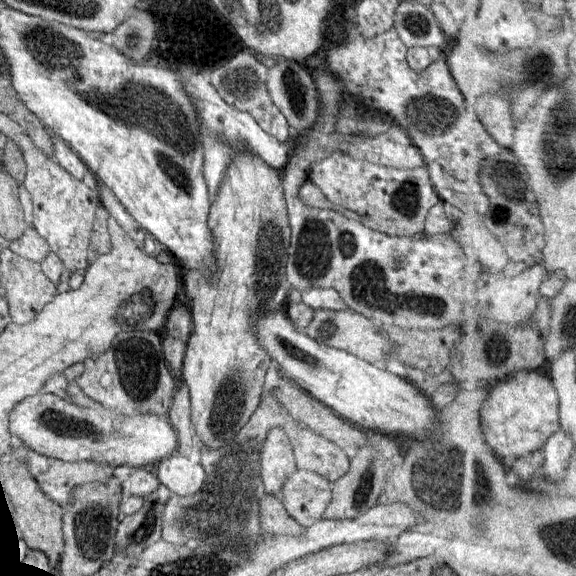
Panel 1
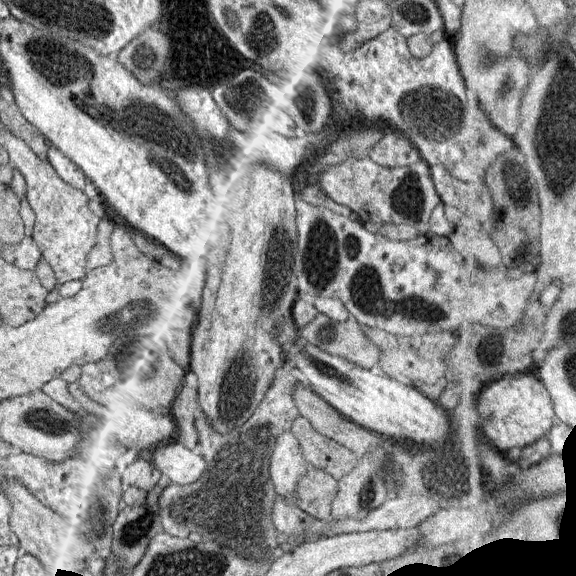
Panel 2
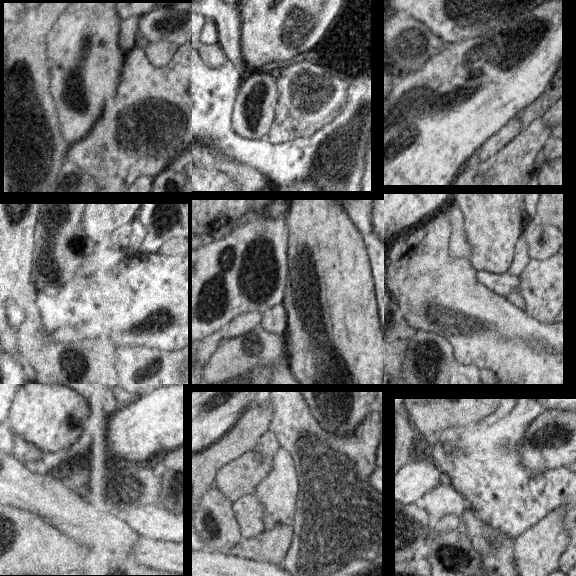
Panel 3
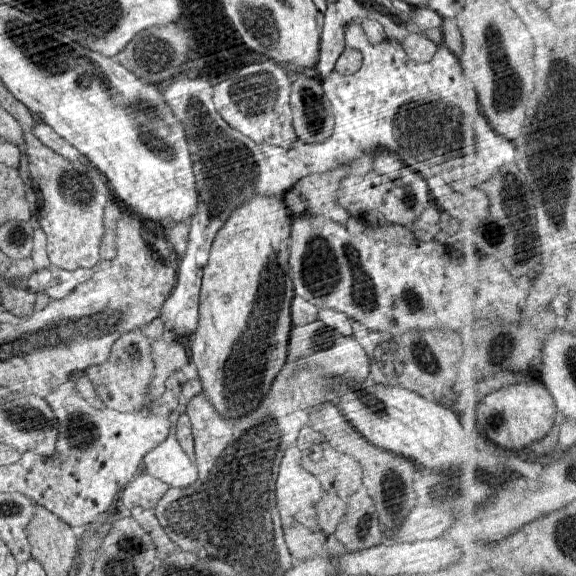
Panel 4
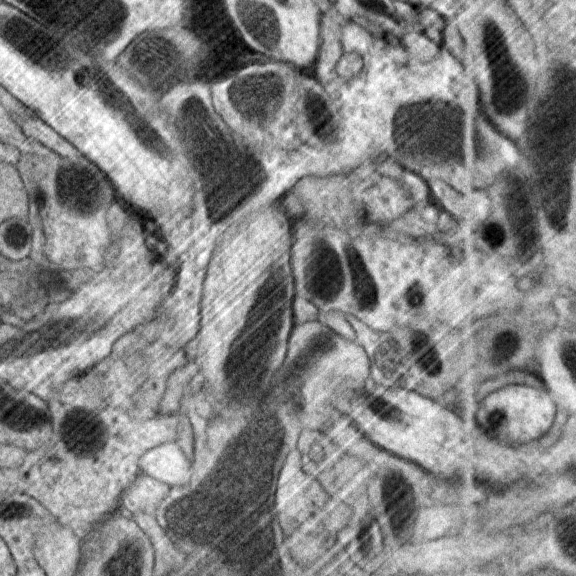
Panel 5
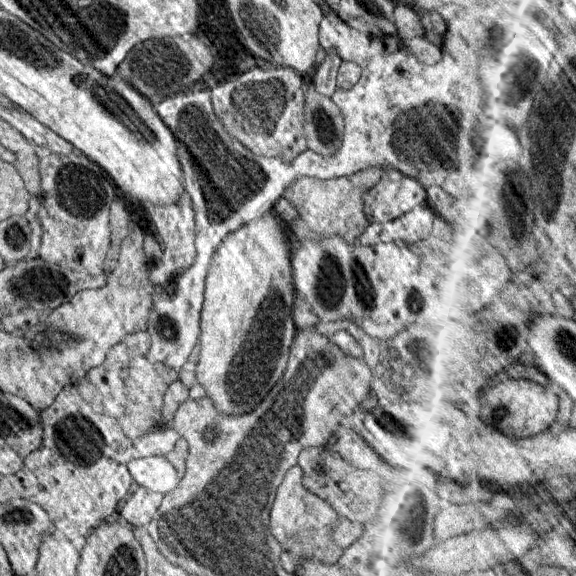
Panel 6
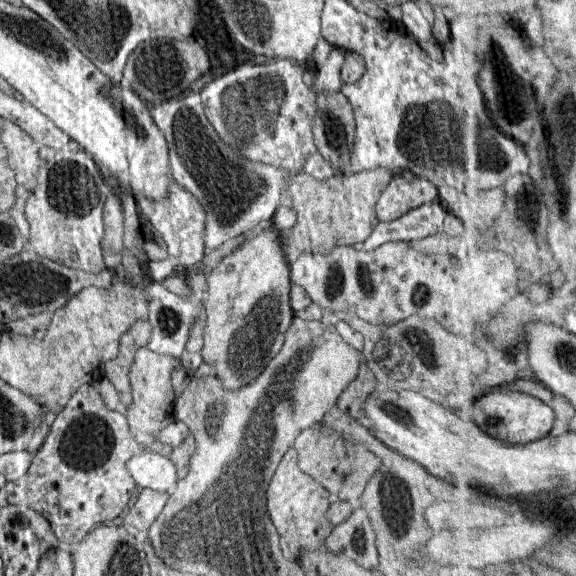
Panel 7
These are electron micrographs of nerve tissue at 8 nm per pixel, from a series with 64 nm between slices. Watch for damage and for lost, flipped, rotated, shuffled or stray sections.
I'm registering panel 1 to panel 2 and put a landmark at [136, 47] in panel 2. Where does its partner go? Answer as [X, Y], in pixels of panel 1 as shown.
[129, 32]

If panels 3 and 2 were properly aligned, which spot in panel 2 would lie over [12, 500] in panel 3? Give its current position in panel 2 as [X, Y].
[561, 492]

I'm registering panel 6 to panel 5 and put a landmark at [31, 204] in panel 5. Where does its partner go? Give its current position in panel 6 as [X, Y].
[32, 203]

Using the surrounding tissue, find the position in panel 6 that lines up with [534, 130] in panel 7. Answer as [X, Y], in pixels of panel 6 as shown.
[535, 113]

